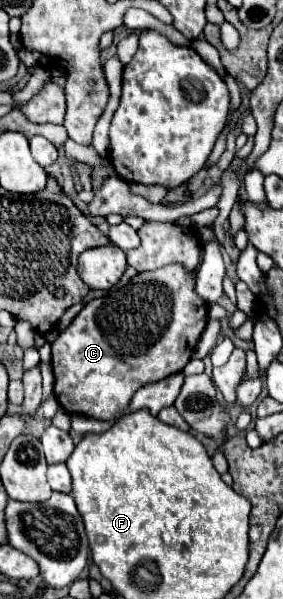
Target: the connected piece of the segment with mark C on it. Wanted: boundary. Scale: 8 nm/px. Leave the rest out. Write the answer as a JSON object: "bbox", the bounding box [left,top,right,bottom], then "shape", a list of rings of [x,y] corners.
{"bbox":[52,265,208,421],"shape":[[[166,265],[166,267],[160,267],[160,269],[154,269],[154,271],[142,271],[142,273],[136,273],[128,283],[126,287],[122,289],[116,289],[116,291],[110,291],[106,297],[100,297],[100,299],[92,299],[90,303],[84,305],[84,309],[76,315],[76,319],[70,323],[70,327],[66,327],[52,343],[52,369],[54,369],[54,395],[58,399],[58,403],[68,411],[68,413],[80,413],[80,415],[86,415],[86,417],[96,417],[96,419],[104,419],[104,421],[112,421],[116,419],[122,411],[128,409],[130,401],[132,401],[132,395],[146,383],[150,381],[158,381],[158,379],[164,379],[168,375],[174,375],[174,373],[180,373],[186,363],[192,359],[194,355],[194,349],[200,341],[200,335],[202,331],[206,329],[208,325],[208,303],[196,293],[196,271],[186,271],[186,267],[182,265]]]}

